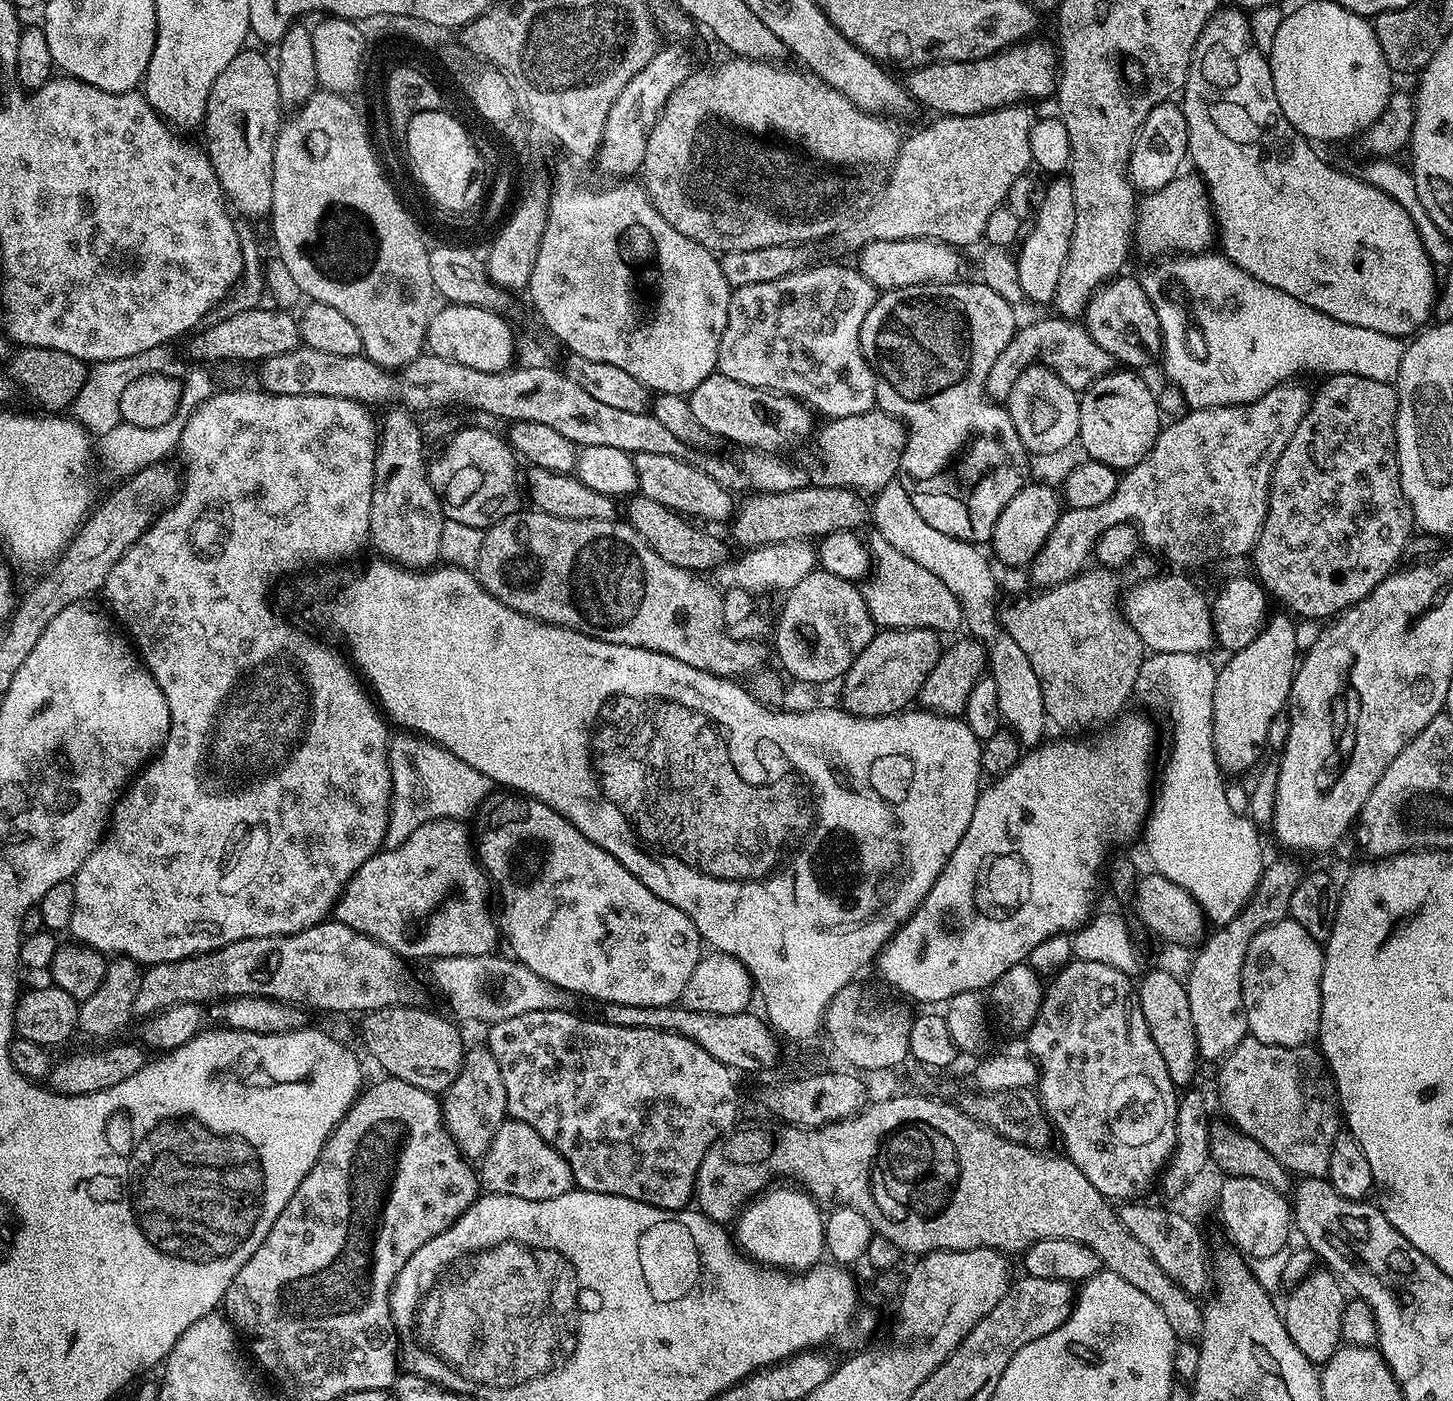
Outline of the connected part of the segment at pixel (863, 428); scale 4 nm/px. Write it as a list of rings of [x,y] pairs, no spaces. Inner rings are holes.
[[[870,411],[865,416],[851,416],[831,421],[832,429],[824,428],[820,432],[820,448],[824,451],[824,480],[830,488],[851,488],[860,490],[863,484],[881,486],[887,483],[890,472],[884,468],[893,467],[893,457],[904,453],[906,428],[887,411]],[[892,451],[892,460],[887,452]]]

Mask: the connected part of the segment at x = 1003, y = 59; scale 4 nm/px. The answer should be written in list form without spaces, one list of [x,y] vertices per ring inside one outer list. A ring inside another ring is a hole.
[[[1037,38],[1029,39],[1023,44],[1015,44],[1010,48],[1004,49],[1003,52],[996,52],[993,56],[987,56],[981,60],[959,60],[956,64],[925,64],[922,68],[917,68],[911,73],[912,76],[906,81],[906,88],[910,93],[912,99],[917,105],[925,104],[928,108],[933,108],[936,114],[943,114],[946,116],[976,116],[980,112],[993,112],[995,108],[1011,108],[1013,106],[1023,105],[1025,102],[1032,102],[1028,100],[1040,100],[1043,96],[1051,97],[1056,91],[1058,83],[1058,52],[1055,47],[1052,48],[1048,44],[1043,44]]]

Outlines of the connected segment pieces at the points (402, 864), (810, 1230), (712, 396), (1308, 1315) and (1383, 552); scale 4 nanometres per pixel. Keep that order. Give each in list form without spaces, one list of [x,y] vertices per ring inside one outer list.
[[[449,818],[447,820],[431,820],[422,826],[418,826],[418,830],[414,830],[414,834],[410,834],[410,838],[406,838],[406,842],[402,842],[396,848],[388,848],[381,850],[372,856],[366,862],[362,862],[362,866],[358,866],[358,870],[352,877],[348,879],[348,885],[344,887],[344,891],[340,893],[339,900],[334,905],[334,916],[339,923],[345,924],[348,928],[360,932],[364,936],[369,936],[371,940],[376,940],[379,944],[384,944],[391,952],[396,953],[401,958],[407,956],[428,956],[427,958],[435,958],[437,956],[490,956],[497,951],[496,948],[496,932],[498,936],[498,924],[488,913],[488,888],[490,889],[490,881],[482,871],[479,863],[474,859],[474,852],[468,849],[468,828],[463,819]]]
[[[761,1194],[755,1197],[735,1221],[734,1240],[739,1251],[755,1263],[773,1270],[781,1270],[780,1268],[786,1268],[782,1270],[807,1270],[816,1267],[817,1264],[821,1263],[826,1252],[824,1246],[825,1217],[822,1215],[816,1201],[807,1194],[799,1194],[800,1196],[768,1195]]]
[[[719,374],[708,376],[687,397],[692,417],[704,427],[705,433],[716,436],[725,436],[736,444],[744,444],[745,449],[759,450],[769,454],[779,453],[780,448],[792,448],[800,444],[812,432],[813,413],[801,401],[763,388],[751,388],[742,382],[734,382],[734,378],[726,378]]]
[[[1313,1270],[1304,1280],[1291,1289],[1288,1305],[1283,1305],[1284,1325],[1298,1350],[1317,1366],[1328,1363],[1337,1348],[1341,1347],[1343,1312],[1346,1303],[1345,1289],[1335,1272],[1331,1270]]]
[[[1349,372],[1332,374],[1328,380],[1311,397],[1308,412],[1298,422],[1298,430],[1294,430],[1294,438],[1286,446],[1286,450],[1278,458],[1276,468],[1272,471],[1272,488],[1268,492],[1268,513],[1264,529],[1256,540],[1256,546],[1250,553],[1250,560],[1256,563],[1255,575],[1273,597],[1276,596],[1284,604],[1293,608],[1297,617],[1305,616],[1308,620],[1320,620],[1323,616],[1335,617],[1346,608],[1351,608],[1359,600],[1366,599],[1387,576],[1401,563],[1400,555],[1414,533],[1412,507],[1408,505],[1406,494],[1400,481],[1400,463],[1396,453],[1396,389],[1392,384],[1374,382],[1374,378],[1362,378]]]

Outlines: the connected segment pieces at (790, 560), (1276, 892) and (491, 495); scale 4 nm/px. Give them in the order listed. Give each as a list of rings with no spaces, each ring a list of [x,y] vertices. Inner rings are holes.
[[[807,540],[762,544],[759,548],[753,548],[740,555],[744,556],[738,557],[737,560],[729,559],[715,569],[714,584],[717,589],[733,588],[753,594],[759,594],[759,592],[787,594],[794,586],[798,586],[798,582],[802,582],[802,578],[806,578],[818,568],[817,549]]]
[[[1269,863],[1260,873],[1260,880],[1256,884],[1256,892],[1260,894],[1253,895],[1234,919],[1215,929],[1216,960],[1203,960],[1200,956],[1193,958],[1192,969],[1186,975],[1186,987],[1190,998],[1190,1018],[1194,1018],[1201,1061],[1223,1061],[1228,1053],[1236,1049],[1238,1042],[1249,1035],[1242,998],[1242,966],[1250,950],[1250,942],[1254,942],[1257,932],[1288,916],[1290,898],[1301,875],[1301,869],[1296,869],[1292,864]],[[1262,892],[1268,892],[1268,897],[1260,896]]]
[[[464,428],[444,448],[440,460],[428,464],[428,481],[438,494],[444,515],[448,520],[462,522],[466,526],[484,530],[489,527],[488,504],[497,508],[500,516],[508,516],[517,511],[516,504],[516,463],[518,457],[505,439],[495,436],[488,428]]]

